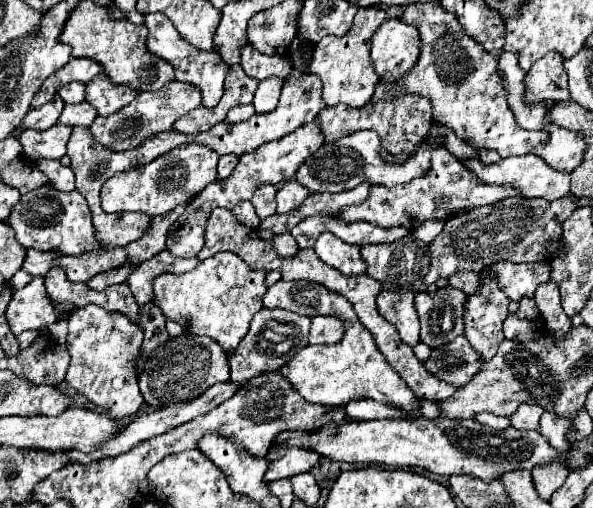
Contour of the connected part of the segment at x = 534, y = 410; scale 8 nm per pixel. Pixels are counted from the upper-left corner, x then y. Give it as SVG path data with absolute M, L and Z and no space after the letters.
M522 404L518 410L510 416L512 426L518 430L538 430L540 426L540 416L544 414L542 406L536 404Z

